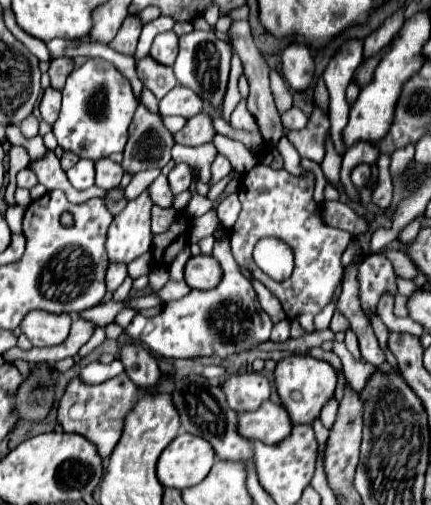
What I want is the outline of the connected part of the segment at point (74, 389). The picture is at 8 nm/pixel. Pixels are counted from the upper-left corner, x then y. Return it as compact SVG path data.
M117 375L101 385L85 385L81 379L73 379L67 389L63 399L59 401L59 411L57 419L63 425L65 433L81 433L89 441L97 445L97 451L103 459L111 455L115 449L117 441L121 439L123 427L125 427L125 415L131 413L133 405L139 401L139 389L137 385L125 375Z

